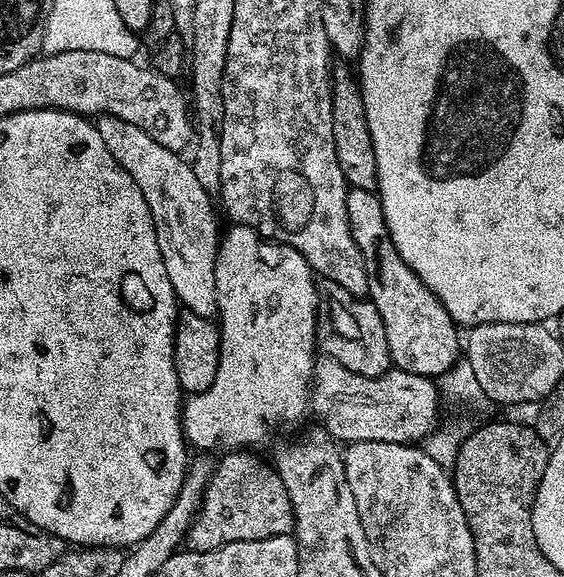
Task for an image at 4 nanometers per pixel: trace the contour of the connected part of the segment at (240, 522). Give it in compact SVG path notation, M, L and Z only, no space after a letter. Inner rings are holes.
M254 452L227 454L230 455L217 463L217 470L206 488L200 525L189 535L189 549L215 550L233 542L293 535L296 530L294 504L281 473L277 469L269 470Z

